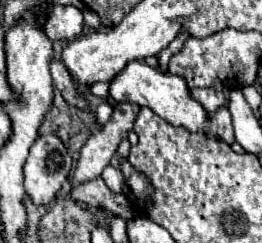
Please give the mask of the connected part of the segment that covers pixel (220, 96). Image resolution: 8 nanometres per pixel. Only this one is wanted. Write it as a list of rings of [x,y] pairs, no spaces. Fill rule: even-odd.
[[[194,89],[192,95],[196,95],[196,99],[200,99],[200,103],[204,103],[204,107],[212,113],[216,111],[216,107],[226,105],[226,97],[222,91],[216,89]]]

